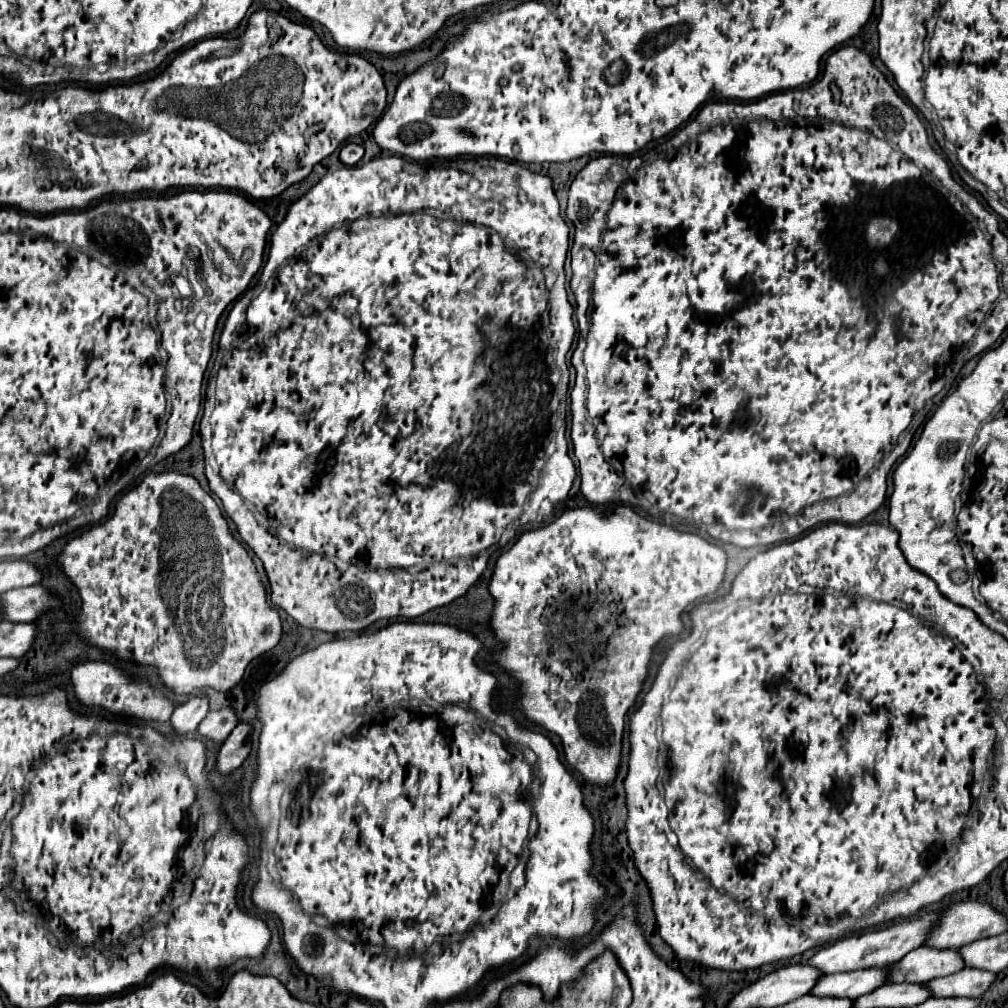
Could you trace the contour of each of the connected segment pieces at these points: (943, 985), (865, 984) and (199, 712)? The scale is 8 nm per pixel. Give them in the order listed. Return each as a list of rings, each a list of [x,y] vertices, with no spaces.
[[[961,969],[953,975],[937,977],[925,983],[929,987],[931,997],[963,997],[963,999],[973,999],[981,997],[987,987],[993,983],[995,975],[989,971],[979,971],[979,969]]]
[[[885,967],[849,971],[849,973],[835,973],[835,975],[819,977],[813,991],[809,991],[809,995],[857,999],[857,997],[867,995],[873,989],[881,987],[883,983],[885,983]]]
[[[191,697],[183,705],[177,705],[171,715],[171,725],[177,735],[187,735],[197,729],[209,711],[207,697]]]

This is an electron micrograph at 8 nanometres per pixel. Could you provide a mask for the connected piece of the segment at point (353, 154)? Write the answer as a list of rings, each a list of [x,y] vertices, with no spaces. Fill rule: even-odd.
[[[347,143],[343,149],[341,149],[341,161],[345,165],[357,165],[363,157],[363,147],[361,145],[355,145],[355,143]]]

